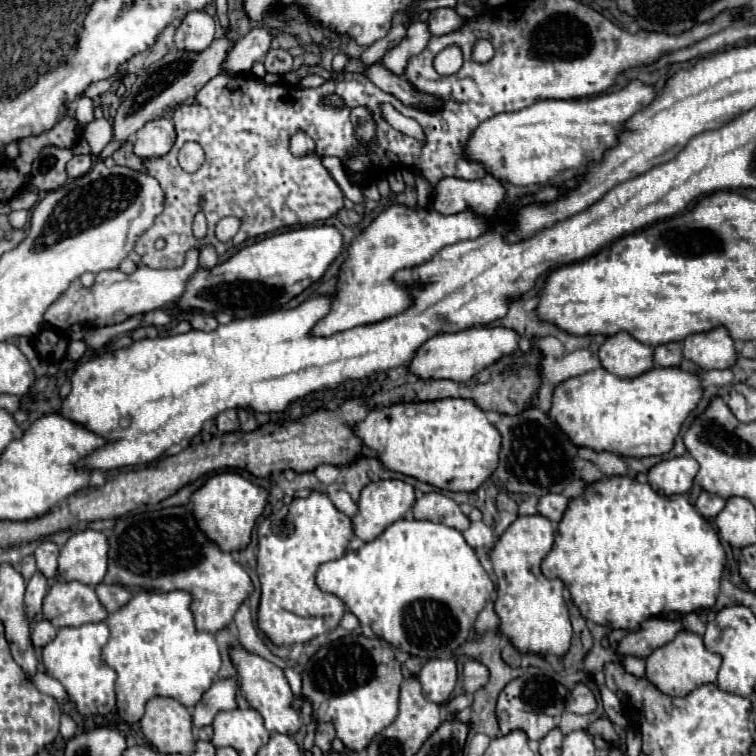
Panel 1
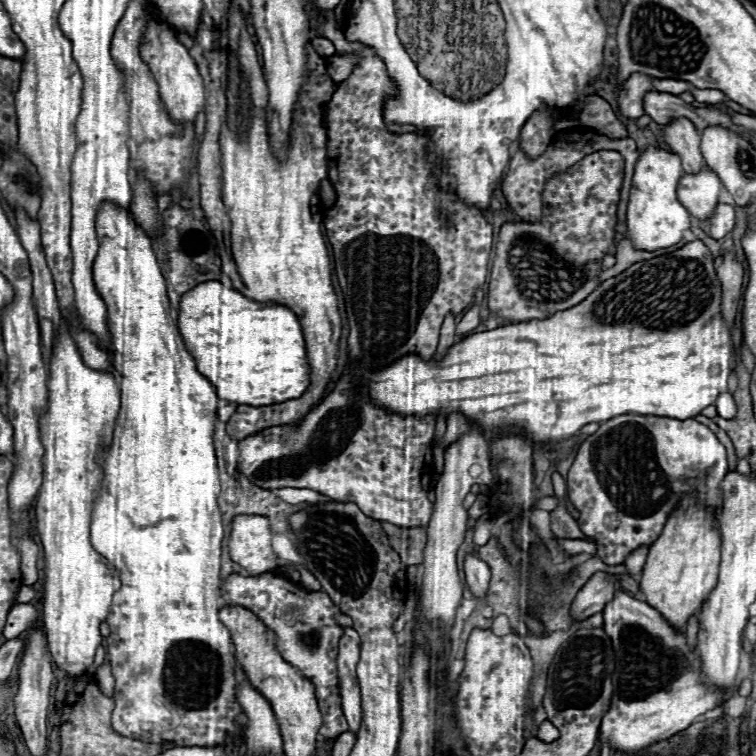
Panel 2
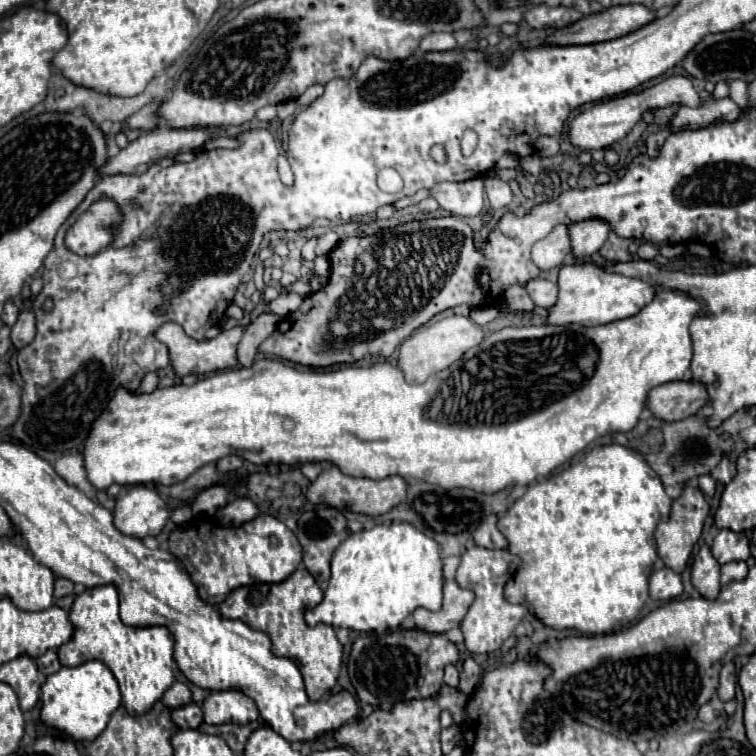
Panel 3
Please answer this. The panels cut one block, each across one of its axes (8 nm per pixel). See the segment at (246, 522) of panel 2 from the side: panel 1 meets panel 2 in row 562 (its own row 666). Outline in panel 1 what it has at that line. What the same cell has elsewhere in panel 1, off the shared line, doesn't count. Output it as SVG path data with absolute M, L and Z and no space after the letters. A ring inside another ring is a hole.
M242 648L232 650L232 660L238 668L238 680L240 680L240 690L242 696L248 700L248 704L260 712L260 716L264 718L264 726L268 728L268 732L280 732L280 734L296 734L302 726L300 722L300 712L294 708L294 694L290 690L290 684L282 672L282 668L278 668L276 664L250 654Z

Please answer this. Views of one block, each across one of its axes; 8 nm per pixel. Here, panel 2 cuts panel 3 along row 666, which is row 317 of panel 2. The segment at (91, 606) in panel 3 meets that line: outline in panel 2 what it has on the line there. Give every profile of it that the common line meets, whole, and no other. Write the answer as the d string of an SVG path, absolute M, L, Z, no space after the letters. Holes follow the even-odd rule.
M104 204L96 216L96 234L100 236L100 252L96 256L96 264L92 266L94 284L106 302L108 308L108 330L112 334L112 346L108 352L100 350L96 344L96 336L90 332L76 332L76 344L82 352L82 358L86 366L94 370L108 370L114 374L114 378L120 382L120 412L116 418L112 444L102 452L100 456L100 468L102 468L102 482L100 492L94 500L92 510L92 546L96 552L100 552L108 562L120 572L122 586L116 590L116 596L112 598L112 608L108 614L108 626L110 636L108 640L108 662L112 664L112 674L116 678L114 688L114 700L116 708L112 712L112 728L128 738L142 740L142 742L172 742L174 746L216 746L216 744L232 744L238 726L234 718L242 712L240 704L236 702L236 672L234 672L234 644L230 640L228 628L218 620L218 588L222 584L220 580L220 544L224 538L222 528L222 516L218 508L218 494L220 494L220 478L216 468L216 456L212 446L212 432L214 432L214 420L216 420L216 408L220 404L220 398L216 396L212 384L196 370L196 362L186 350L186 344L176 328L176 322L170 316L170 304L166 296L166 280L160 272L160 266L156 262L152 242L150 238L136 226L130 212L116 208L114 204Z

